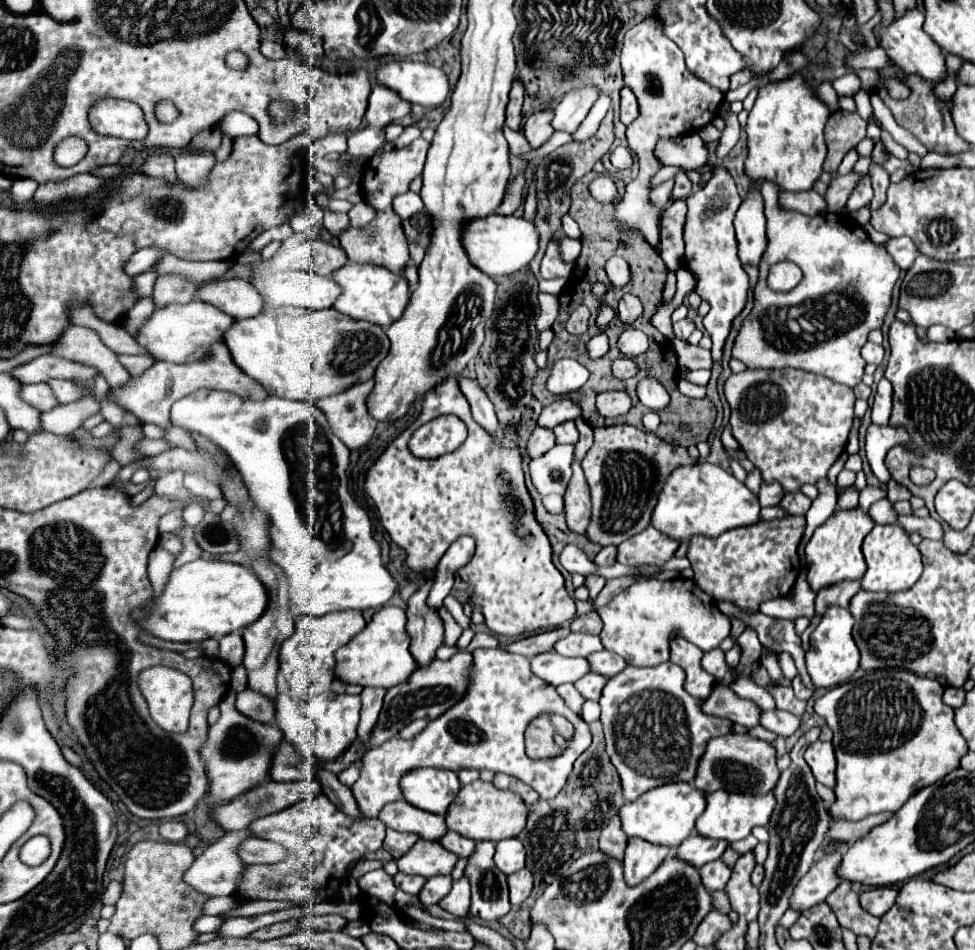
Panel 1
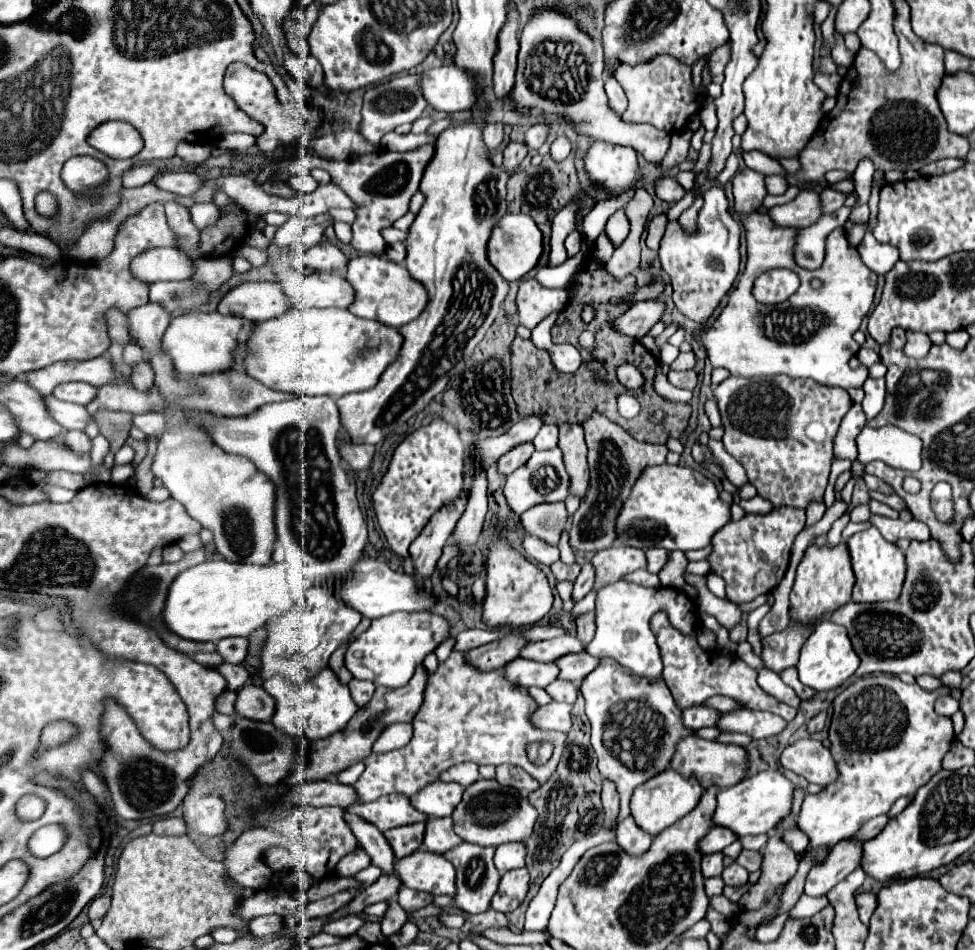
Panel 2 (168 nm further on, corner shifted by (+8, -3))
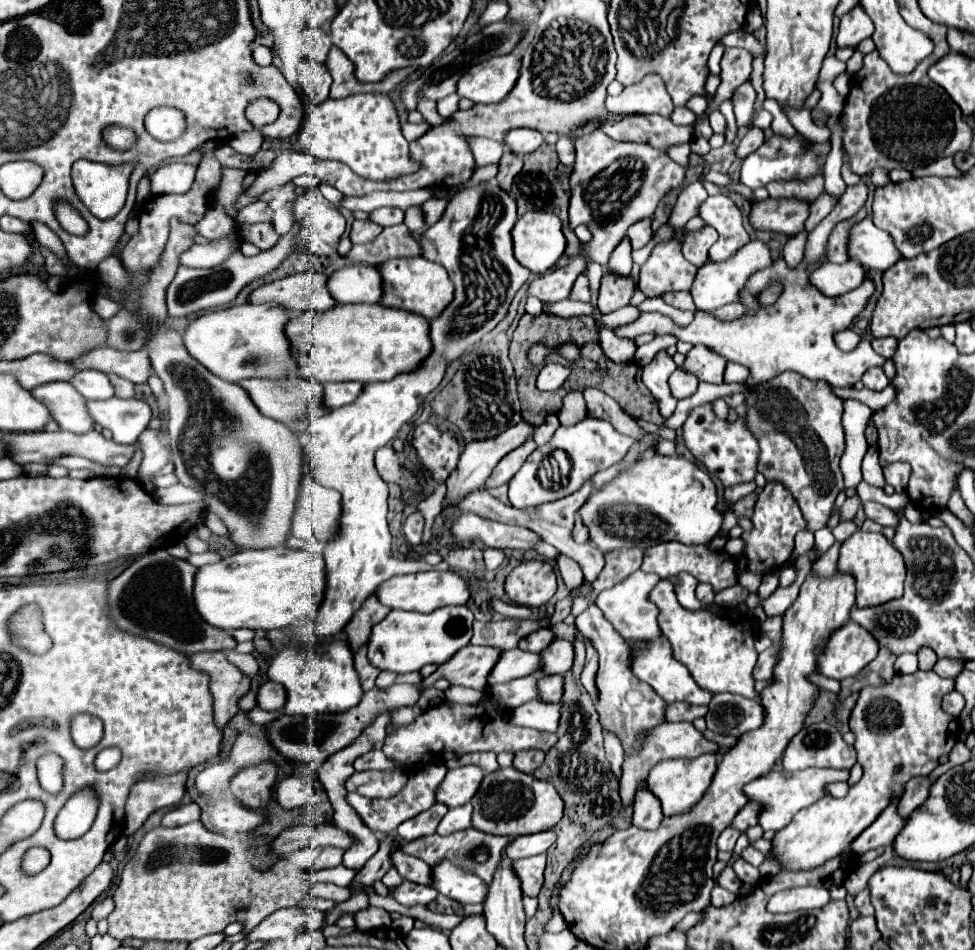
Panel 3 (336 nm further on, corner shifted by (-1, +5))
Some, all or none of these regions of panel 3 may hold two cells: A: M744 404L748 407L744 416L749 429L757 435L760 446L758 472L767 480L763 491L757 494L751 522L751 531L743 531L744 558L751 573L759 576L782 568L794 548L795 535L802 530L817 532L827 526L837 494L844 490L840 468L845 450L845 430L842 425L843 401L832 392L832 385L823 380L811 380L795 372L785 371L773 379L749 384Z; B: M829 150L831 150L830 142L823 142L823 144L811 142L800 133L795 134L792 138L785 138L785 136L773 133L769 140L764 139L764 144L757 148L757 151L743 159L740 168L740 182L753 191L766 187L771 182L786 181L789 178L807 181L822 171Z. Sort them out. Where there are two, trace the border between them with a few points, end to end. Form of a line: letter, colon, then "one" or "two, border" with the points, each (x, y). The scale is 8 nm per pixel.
A: two, border (767, 482), (772, 480), (780, 481), (790, 491), (803, 516), (806, 528)
B: one

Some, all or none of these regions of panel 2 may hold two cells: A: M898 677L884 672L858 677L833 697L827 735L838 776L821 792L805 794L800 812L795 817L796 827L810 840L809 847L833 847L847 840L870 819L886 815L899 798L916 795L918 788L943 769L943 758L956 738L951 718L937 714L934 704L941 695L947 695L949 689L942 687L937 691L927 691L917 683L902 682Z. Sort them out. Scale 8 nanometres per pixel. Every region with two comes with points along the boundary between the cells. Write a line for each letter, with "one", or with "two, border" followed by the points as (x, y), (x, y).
A: one

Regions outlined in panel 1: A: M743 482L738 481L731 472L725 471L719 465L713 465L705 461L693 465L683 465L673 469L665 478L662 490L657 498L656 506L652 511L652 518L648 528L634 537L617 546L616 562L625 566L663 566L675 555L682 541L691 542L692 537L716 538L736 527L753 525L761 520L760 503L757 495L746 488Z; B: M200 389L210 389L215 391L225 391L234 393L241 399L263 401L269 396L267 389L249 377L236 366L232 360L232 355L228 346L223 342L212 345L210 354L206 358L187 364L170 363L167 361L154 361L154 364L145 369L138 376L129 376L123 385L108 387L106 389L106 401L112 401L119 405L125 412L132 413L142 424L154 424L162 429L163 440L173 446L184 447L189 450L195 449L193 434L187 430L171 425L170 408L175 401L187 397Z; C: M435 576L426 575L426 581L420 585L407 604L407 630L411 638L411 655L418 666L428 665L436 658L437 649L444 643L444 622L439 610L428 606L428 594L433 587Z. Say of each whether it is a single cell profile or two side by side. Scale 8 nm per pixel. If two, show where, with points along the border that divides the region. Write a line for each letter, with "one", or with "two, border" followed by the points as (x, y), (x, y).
A: two, border (649, 525), (664, 534), (679, 543)
B: one
C: one

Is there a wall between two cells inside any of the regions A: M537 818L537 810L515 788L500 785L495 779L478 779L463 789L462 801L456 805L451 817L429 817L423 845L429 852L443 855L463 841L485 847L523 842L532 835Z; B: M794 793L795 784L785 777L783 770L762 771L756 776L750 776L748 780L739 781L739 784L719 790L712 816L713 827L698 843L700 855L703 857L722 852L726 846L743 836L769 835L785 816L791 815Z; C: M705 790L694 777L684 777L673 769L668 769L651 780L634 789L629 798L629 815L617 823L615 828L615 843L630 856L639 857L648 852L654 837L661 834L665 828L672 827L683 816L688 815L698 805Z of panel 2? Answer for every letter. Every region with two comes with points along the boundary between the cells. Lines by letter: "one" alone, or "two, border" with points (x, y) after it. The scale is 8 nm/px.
A: two, border (451, 816), (452, 828), (463, 840)
B: two, border (713, 826), (725, 827), (737, 838)
C: two, border (629, 814), (643, 831), (653, 837)

